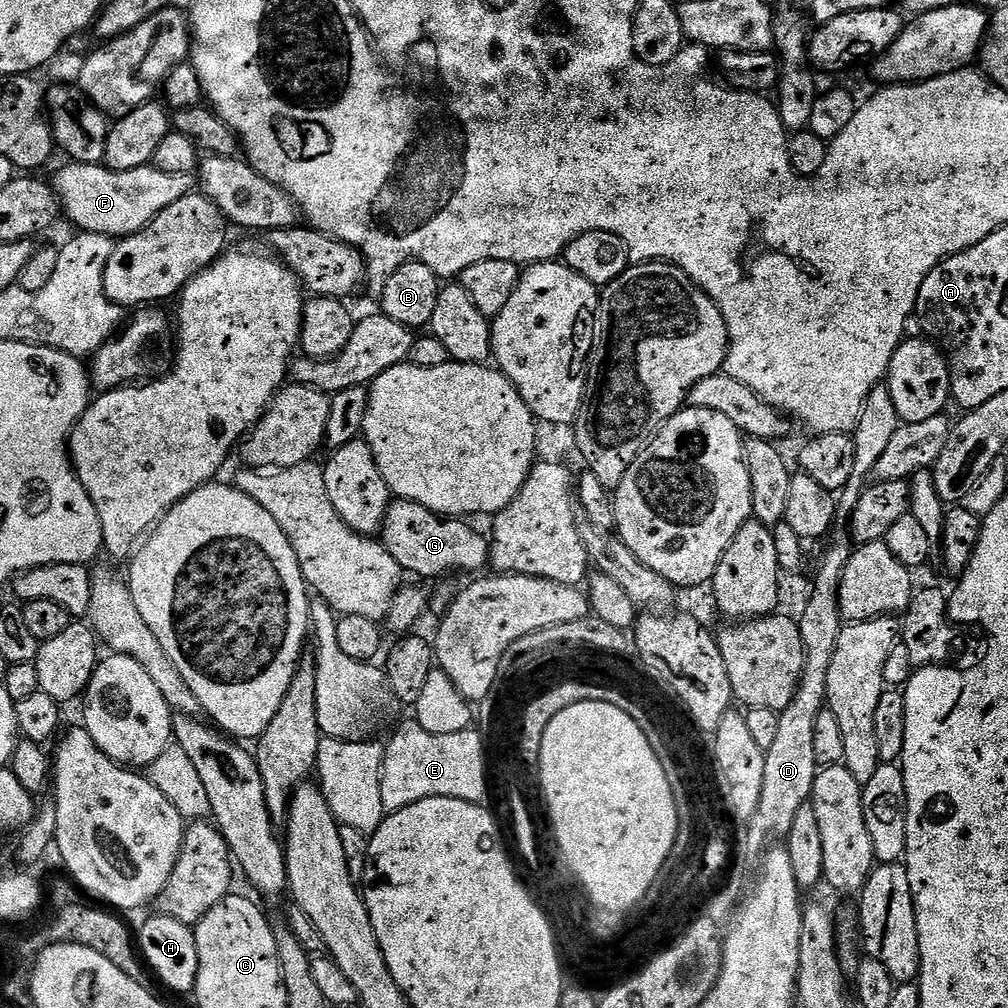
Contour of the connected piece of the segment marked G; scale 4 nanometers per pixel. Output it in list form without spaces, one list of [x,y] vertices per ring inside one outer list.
[[[399,498],[393,499],[388,506],[382,529],[382,543],[390,550],[390,558],[398,562],[405,573],[413,572],[416,576],[444,576],[447,572],[476,572],[479,568],[488,568],[490,564],[490,540],[487,535],[475,532],[470,525],[460,518],[445,518],[436,512],[426,510],[418,502]]]

